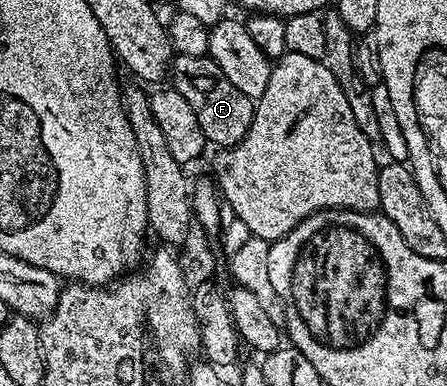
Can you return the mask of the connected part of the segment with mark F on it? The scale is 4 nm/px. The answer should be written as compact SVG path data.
M179 54L172 63L173 78L173 89L178 90L180 96L184 96L184 100L188 100L188 104L192 104L192 112L196 112L196 120L200 120L200 128L204 132L207 143L214 145L215 142L218 148L229 148L238 145L240 140L244 140L248 128L252 128L256 102L255 99L244 96L244 92L240 92L240 88L232 85L232 80L228 80L228 76L224 76L224 72L220 72L220 64L216 64L208 56L201 58L200 56Z

